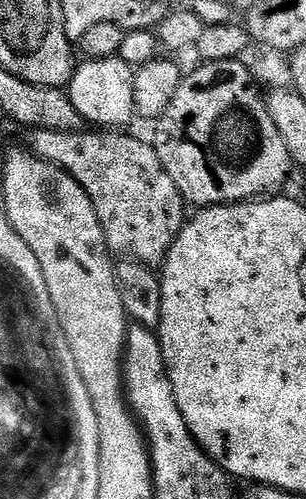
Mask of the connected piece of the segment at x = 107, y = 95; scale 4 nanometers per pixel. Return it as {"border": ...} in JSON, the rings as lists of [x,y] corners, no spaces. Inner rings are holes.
{"border":[[[121,57],[98,58],[96,60],[84,59],[76,66],[76,73],[72,76],[72,81],[66,86],[68,97],[78,107],[78,115],[84,117],[85,122],[92,127],[103,127],[108,131],[116,131],[121,127],[128,127],[132,119],[137,116],[135,107],[135,77],[137,70],[131,65],[127,65]]]}

